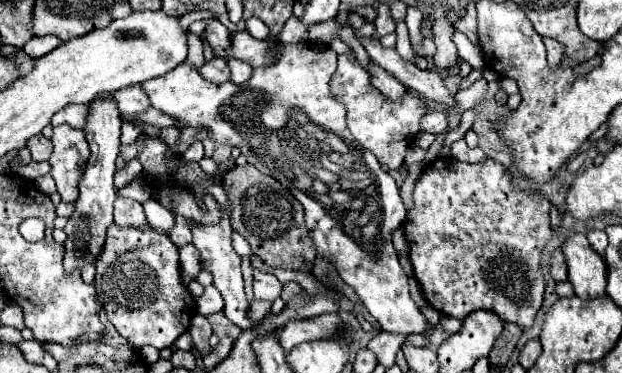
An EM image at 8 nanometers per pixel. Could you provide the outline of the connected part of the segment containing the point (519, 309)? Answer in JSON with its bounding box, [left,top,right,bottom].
[403,157,551,329]

